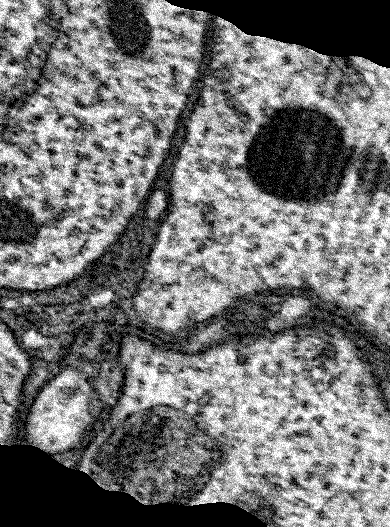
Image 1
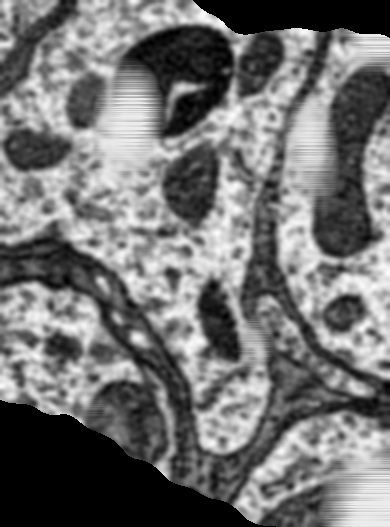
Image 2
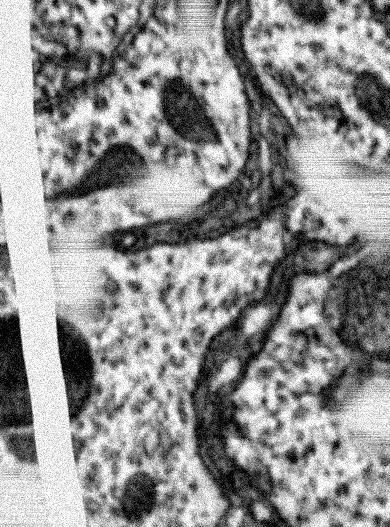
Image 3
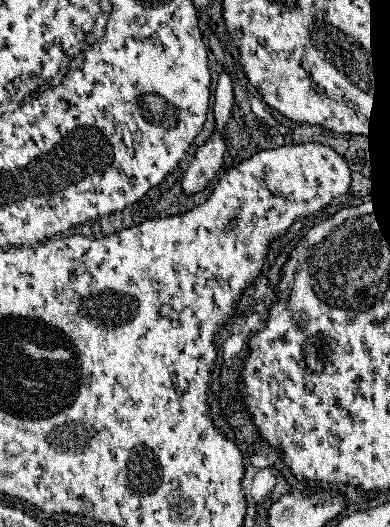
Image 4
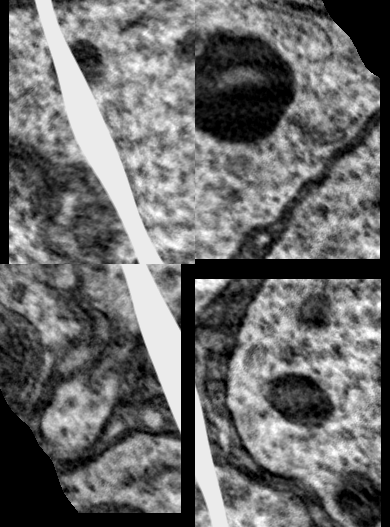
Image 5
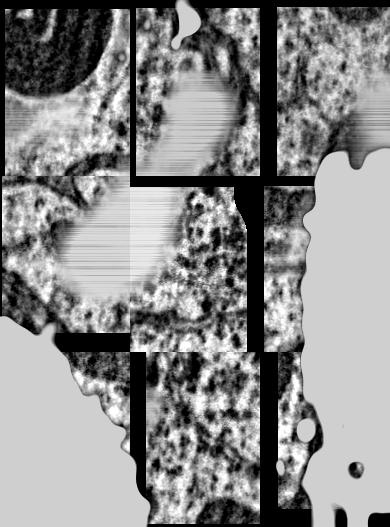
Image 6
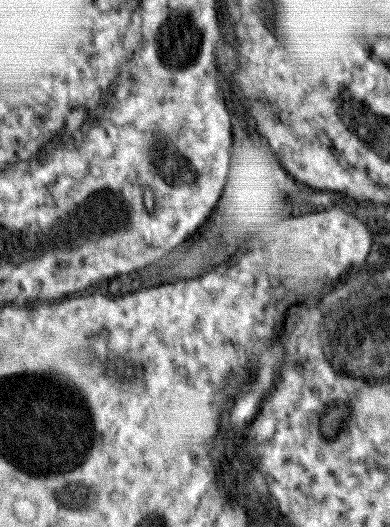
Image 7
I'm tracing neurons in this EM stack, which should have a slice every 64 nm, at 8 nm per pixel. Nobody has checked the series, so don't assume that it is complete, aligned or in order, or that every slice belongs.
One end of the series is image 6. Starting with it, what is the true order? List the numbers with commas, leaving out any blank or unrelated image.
6, 2, 4, 7, 3, 5, 1

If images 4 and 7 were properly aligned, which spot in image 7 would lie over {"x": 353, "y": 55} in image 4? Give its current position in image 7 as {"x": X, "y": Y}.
{"x": 377, "y": 125}

